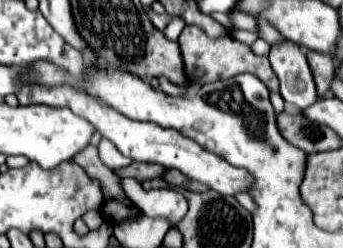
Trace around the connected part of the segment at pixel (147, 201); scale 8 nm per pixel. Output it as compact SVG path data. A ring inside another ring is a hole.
M124 178L124 192L134 206L138 206L148 216L166 216L172 226L184 218L188 210L186 198L176 190L144 190L140 182Z

